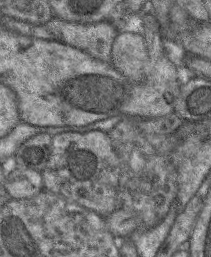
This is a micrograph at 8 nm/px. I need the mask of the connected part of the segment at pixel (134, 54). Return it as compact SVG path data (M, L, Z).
M131 32L117 34L111 49L111 64L117 71L132 81L141 81L147 58L142 35Z

